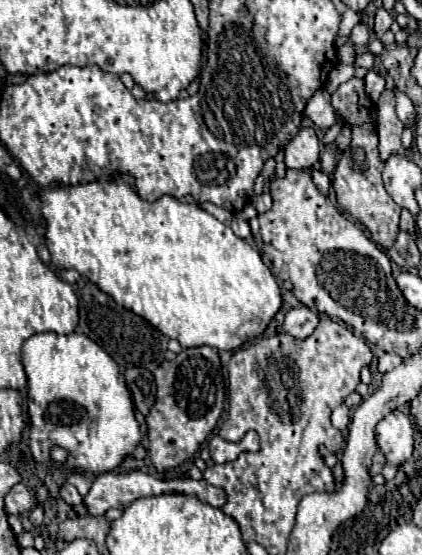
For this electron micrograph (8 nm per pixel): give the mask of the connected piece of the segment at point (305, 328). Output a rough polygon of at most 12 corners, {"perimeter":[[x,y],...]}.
{"perimeter":[[307,306],[287,312],[281,332],[305,340],[319,324]]}

